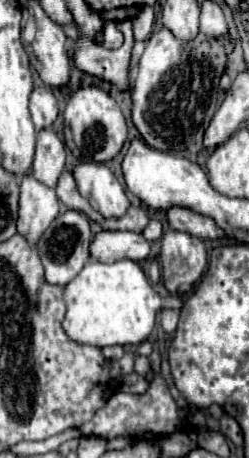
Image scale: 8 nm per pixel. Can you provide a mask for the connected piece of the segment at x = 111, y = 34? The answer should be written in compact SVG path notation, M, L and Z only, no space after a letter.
M105 23L103 25L103 45L109 49L117 49L123 43L123 33L115 23Z

